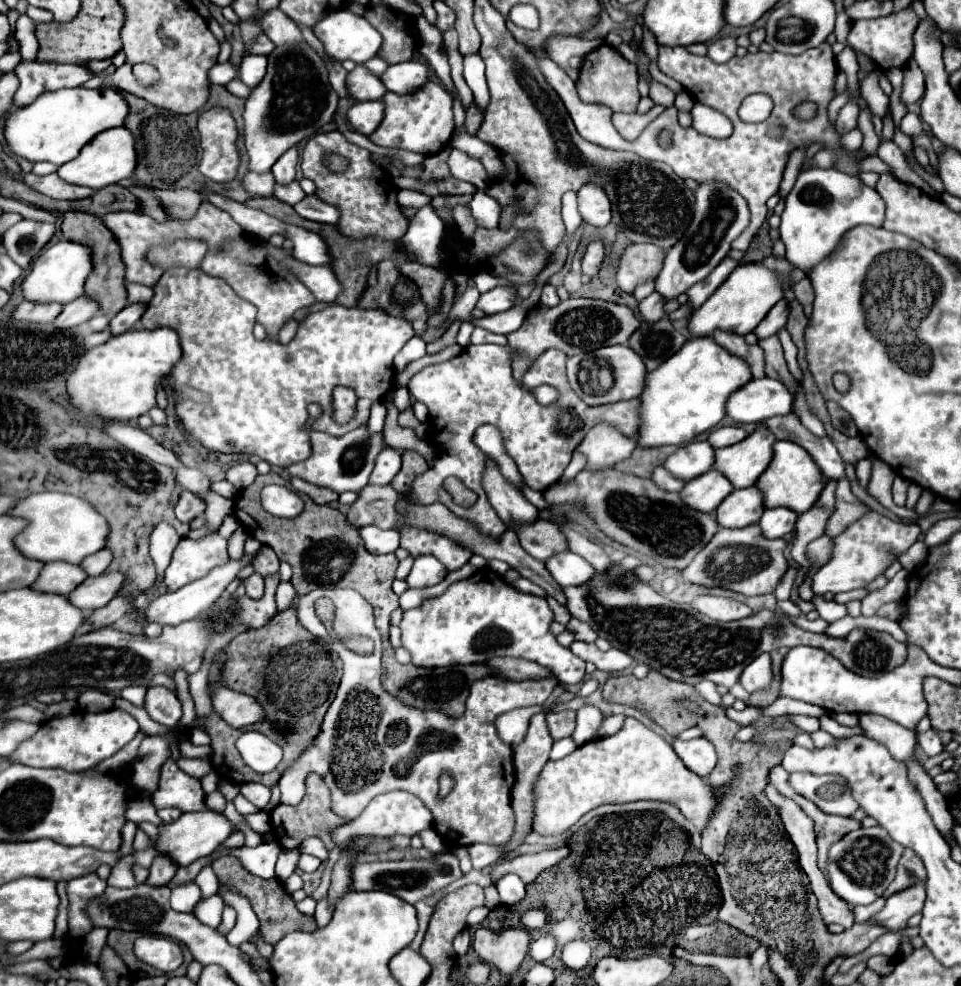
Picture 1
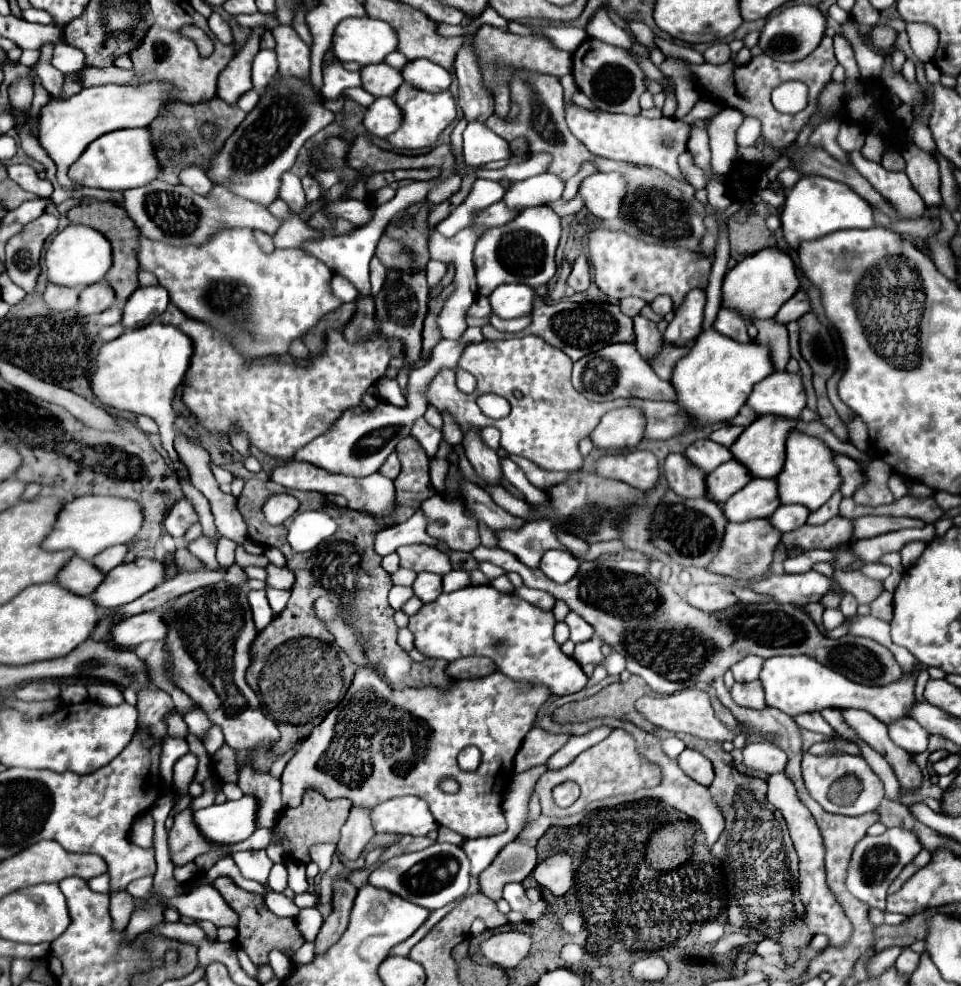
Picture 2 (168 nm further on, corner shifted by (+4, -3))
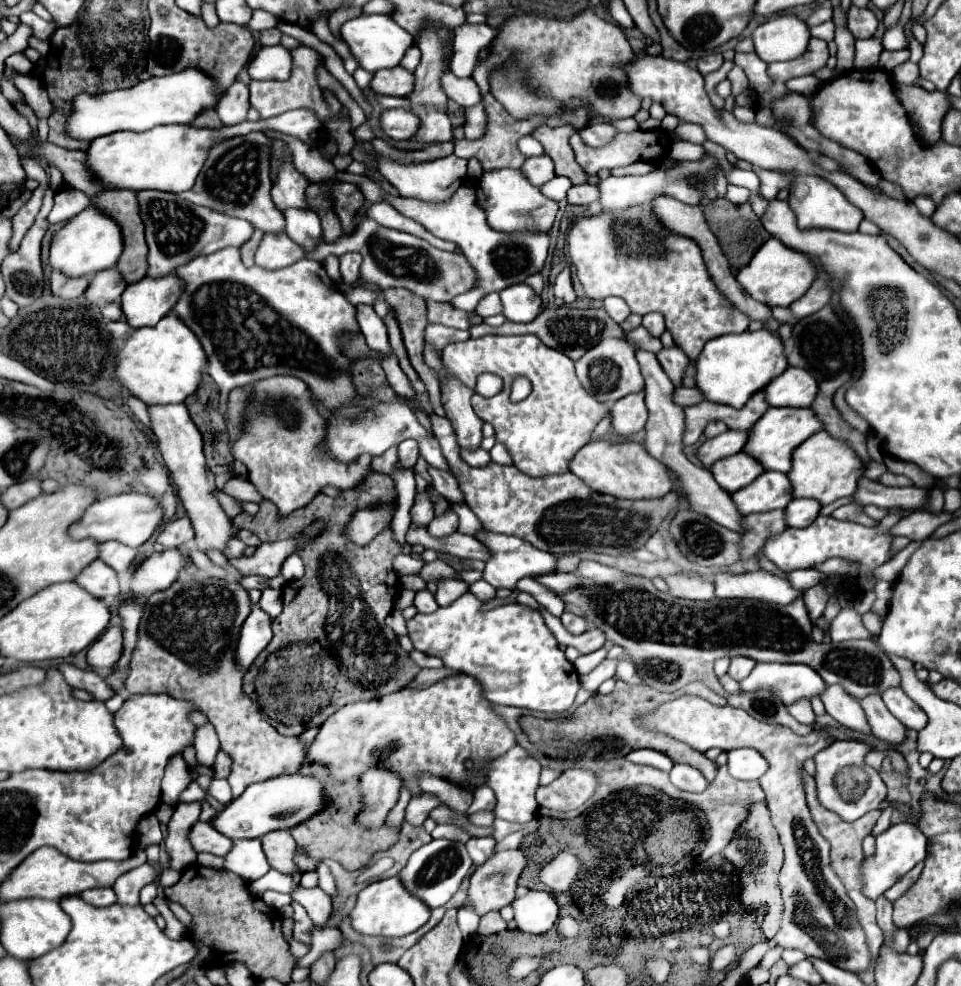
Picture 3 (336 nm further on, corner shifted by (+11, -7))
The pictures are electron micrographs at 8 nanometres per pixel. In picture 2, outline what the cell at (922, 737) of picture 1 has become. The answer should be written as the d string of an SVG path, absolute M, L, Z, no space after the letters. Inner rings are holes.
M899 719L889 725L889 737L895 745L907 749L909 753L923 753L929 745L929 733L915 723L915 719Z

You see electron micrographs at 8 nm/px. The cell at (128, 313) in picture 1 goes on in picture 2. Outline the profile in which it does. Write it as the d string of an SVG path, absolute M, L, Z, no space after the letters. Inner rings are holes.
M139 287L127 299L123 307L121 325L127 329L139 329L155 321L169 305L169 293L165 287Z

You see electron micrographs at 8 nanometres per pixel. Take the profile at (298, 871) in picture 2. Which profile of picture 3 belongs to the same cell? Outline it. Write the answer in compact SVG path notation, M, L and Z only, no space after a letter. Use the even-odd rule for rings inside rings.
M296 901L292 903L292 907L294 907L294 915L292 915L292 919L294 919L294 939L298 939L300 943L310 947L310 935L312 935L314 923L308 917L308 913Z

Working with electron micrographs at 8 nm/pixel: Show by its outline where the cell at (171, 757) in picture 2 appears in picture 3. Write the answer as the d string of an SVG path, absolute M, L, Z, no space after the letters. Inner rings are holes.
M174 755L166 765L166 773L162 779L162 803L176 807L180 803L182 791L192 783L192 775L182 755Z

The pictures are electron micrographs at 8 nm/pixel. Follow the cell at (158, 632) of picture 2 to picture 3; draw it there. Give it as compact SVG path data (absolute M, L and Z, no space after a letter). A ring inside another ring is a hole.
M106 629L100 639L96 639L86 655L86 661L96 671L108 671L120 659L122 653L122 629Z

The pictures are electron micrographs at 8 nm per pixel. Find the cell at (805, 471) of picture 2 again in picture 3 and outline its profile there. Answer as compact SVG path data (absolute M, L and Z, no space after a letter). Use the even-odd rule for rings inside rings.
M818 431L794 451L788 479L792 483L794 497L814 497L828 505L840 497L852 497L860 477L864 477L864 469L866 463L854 453L854 449L850 449L844 439L834 439L832 435L826 435L826 431Z

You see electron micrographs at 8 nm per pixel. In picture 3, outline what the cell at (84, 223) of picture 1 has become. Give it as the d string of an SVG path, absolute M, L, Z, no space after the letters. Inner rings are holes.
M106 191L94 199L94 203L114 217L124 231L124 253L116 269L128 283L136 283L146 277L148 271L148 245L144 239L144 223L140 219L140 205L136 203L138 191Z

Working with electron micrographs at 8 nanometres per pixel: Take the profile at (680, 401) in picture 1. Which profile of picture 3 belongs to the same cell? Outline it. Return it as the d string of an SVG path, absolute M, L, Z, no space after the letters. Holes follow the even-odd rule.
M760 329L730 333L708 341L694 365L698 371L696 373L698 389L704 393L708 401L740 409L756 391L762 391L772 379L786 371L788 359L784 355L784 343L778 331Z

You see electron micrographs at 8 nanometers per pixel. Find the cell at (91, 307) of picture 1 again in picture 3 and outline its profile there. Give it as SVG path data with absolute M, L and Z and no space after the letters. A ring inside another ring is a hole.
M114 267L108 271L100 271L94 275L88 291L84 293L88 301L98 303L100 299L106 301L120 301L122 291L128 287L128 283L124 283L124 279L120 279L120 271L116 271Z

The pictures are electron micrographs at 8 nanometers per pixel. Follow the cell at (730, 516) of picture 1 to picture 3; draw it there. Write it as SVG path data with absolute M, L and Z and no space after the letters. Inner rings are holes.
M766 471L760 475L760 479L756 479L756 483L744 487L744 491L736 491L732 499L738 511L742 515L750 515L772 509L786 509L786 505L792 501L792 487L786 477L786 473Z

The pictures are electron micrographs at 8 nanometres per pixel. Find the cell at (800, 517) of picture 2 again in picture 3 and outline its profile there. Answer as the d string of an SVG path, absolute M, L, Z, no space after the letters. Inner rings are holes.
M794 499L786 507L786 521L788 527L808 527L812 519L818 517L822 505L816 499Z

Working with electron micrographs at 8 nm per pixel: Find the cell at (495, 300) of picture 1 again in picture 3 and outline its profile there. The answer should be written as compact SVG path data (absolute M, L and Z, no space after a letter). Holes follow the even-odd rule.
M516 283L512 287L506 287L504 291L500 291L500 297L508 321L528 323L536 319L536 315L540 315L542 311L540 295L536 295L534 289L526 283Z

